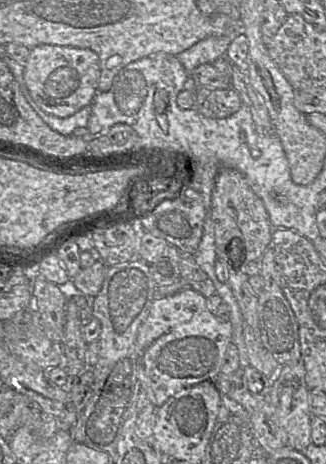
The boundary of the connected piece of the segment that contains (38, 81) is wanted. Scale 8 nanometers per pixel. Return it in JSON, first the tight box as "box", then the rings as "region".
{"box":[24,45,100,118],"region":[[[38,45],[30,50],[24,64],[24,82],[30,96],[42,111],[66,118],[92,104],[98,93],[100,72],[100,58],[90,49]]]}

